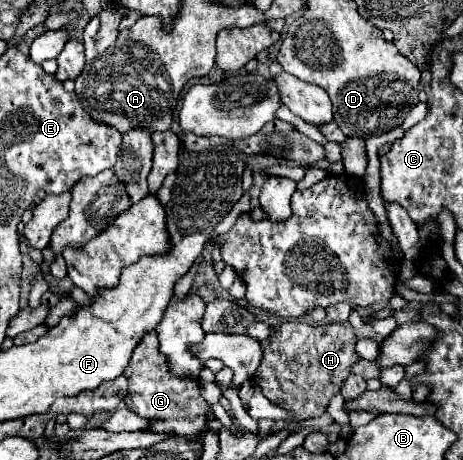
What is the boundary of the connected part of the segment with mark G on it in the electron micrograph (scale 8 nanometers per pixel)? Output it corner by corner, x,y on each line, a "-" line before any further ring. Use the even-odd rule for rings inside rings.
155,331
145,335
145,339
141,339
141,343
135,347
129,367
125,369
123,375
129,379
129,393
125,397
125,405
129,411
133,411
139,417
145,417
149,421
147,431
177,435
177,437
185,437
189,441
199,439
199,435
205,429
207,411
209,411
207,401
201,397
199,379
177,377
169,371
167,359
159,351

